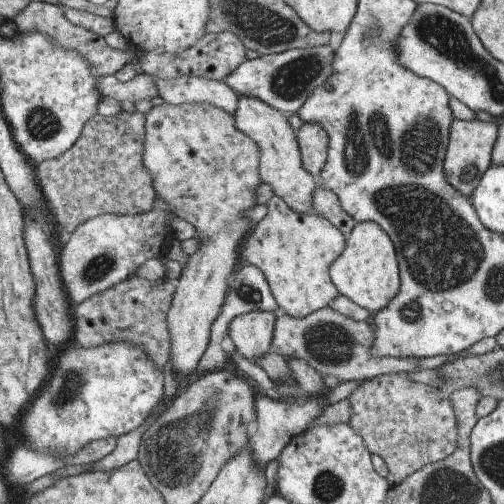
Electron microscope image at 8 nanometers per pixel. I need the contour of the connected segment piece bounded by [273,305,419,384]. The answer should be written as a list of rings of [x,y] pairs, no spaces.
[[[331,305],[313,311],[303,318],[280,313],[276,320],[273,347],[285,357],[297,357],[330,383],[339,384],[348,380],[364,380],[387,373],[403,373],[419,370],[415,360],[397,357],[374,357],[370,353],[374,330],[369,321],[348,319]]]

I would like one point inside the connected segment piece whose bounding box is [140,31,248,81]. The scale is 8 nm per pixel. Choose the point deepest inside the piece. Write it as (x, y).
(217, 55)

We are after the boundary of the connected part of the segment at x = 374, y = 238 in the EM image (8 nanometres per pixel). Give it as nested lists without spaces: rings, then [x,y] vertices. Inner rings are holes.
[[[371,221],[354,223],[346,237],[349,238],[349,246],[345,246],[345,254],[340,254],[341,258],[336,258],[337,266],[333,266],[333,283],[337,290],[341,290],[341,295],[373,315],[397,294],[400,287],[398,262],[393,245],[383,230]]]

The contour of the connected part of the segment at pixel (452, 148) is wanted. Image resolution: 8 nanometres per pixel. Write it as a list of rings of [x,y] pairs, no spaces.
[[[458,119],[451,121],[442,169],[447,182],[466,197],[477,186],[479,179],[490,163],[490,152],[496,139],[497,123],[478,119]]]

